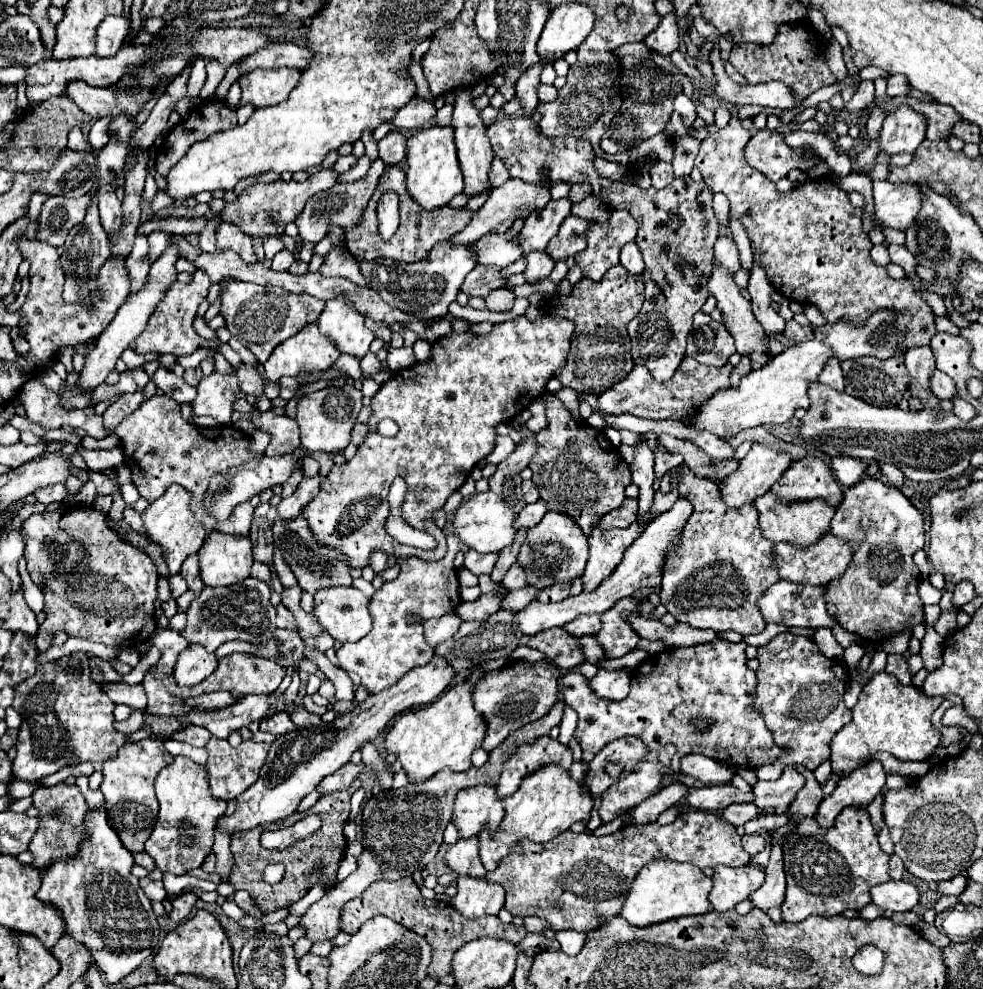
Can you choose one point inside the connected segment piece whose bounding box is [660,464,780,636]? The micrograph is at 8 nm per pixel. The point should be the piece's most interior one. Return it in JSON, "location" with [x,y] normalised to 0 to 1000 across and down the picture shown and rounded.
{"location":[737,566]}

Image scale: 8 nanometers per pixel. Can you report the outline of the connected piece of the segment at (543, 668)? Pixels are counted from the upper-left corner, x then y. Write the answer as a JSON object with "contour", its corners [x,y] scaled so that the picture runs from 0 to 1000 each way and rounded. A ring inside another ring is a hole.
{"contour":[[[549,667],[543,671],[519,669],[515,675],[496,681],[496,686],[488,688],[482,698],[482,710],[484,718],[488,718],[496,730],[494,748],[490,750],[490,756],[494,760],[503,758],[519,740],[557,722],[557,718],[568,708],[568,686],[568,675],[562,673],[562,669],[557,667]]]}

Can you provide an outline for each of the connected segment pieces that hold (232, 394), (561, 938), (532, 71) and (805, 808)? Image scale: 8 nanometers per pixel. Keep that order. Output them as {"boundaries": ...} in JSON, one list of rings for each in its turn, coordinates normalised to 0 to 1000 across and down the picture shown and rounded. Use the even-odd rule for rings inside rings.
{"boundaries":[[[[240,372],[236,374],[236,378],[226,378],[222,374],[218,374],[214,380],[208,380],[203,384],[203,388],[201,388],[203,402],[199,402],[195,406],[195,415],[197,415],[199,421],[205,421],[205,419],[216,421],[222,429],[236,429],[234,421],[238,417],[238,406],[240,406],[242,396],[244,396],[244,386],[242,386],[242,380],[240,380]]],[[[570,940],[566,944],[566,950],[570,952],[572,963],[576,963],[580,967],[586,967],[592,961],[592,957],[596,954],[596,944],[594,942],[584,942],[584,940]]],[[[547,63],[545,67],[539,67],[525,83],[525,97],[531,103],[533,115],[541,115],[547,106],[547,85],[549,85],[549,73],[553,71],[557,63]]],[[[822,781],[822,787],[820,787],[820,793],[816,795],[816,799],[812,801],[810,809],[804,813],[804,821],[806,821],[806,829],[814,831],[818,825],[828,825],[830,823],[830,817],[832,813],[836,811],[838,803],[834,799],[834,793],[832,789],[828,787],[826,781]]]]}

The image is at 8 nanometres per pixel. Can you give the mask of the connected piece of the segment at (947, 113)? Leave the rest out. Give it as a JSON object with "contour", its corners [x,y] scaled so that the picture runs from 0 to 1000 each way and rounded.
{"contour":[[[911,97],[911,99],[903,99],[903,103],[899,105],[899,115],[903,117],[907,111],[911,111],[911,107],[916,105],[924,105],[930,111],[936,111],[936,115],[940,115],[942,123],[944,123],[944,131],[942,131],[942,140],[944,142],[958,142],[966,138],[968,127],[977,121],[977,115],[973,115],[966,107],[962,105],[954,105],[954,103],[938,103],[932,101],[928,97]]]}

